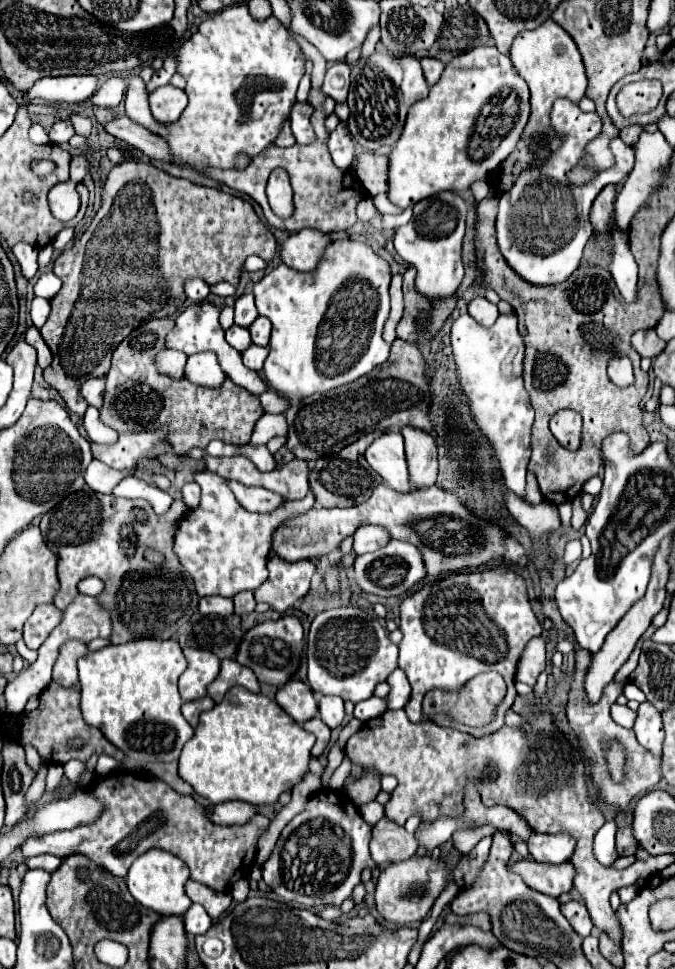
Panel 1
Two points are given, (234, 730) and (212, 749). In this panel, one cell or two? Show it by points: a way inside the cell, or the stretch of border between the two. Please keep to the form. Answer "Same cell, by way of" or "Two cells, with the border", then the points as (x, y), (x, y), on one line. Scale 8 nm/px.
Same cell, by way of (222, 743)

